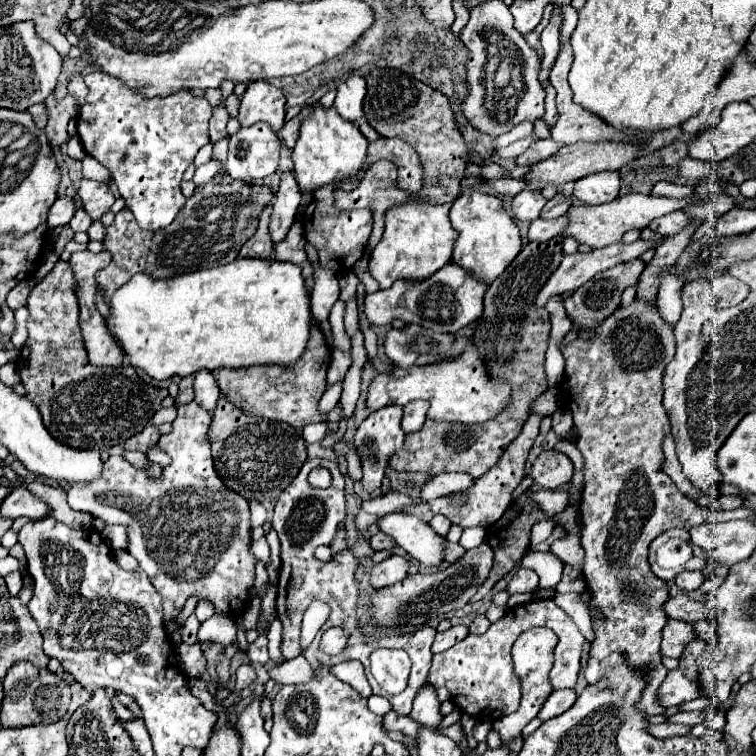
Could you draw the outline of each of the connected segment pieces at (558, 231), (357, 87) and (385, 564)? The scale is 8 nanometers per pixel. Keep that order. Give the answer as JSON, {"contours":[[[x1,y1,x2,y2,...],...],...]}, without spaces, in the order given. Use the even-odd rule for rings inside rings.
{"contours":[[[566,213,558,219,550,219,550,221,534,219,530,229,528,229,528,237,530,237,530,241,538,241,538,243,550,241,556,235,562,235,566,227,568,227,568,215]],[[350,75,346,81,338,83,338,95,334,107,344,119,358,121,364,115,362,113,364,95,366,95,366,81,358,75]],[[392,555,392,557,386,557,382,563,374,565,372,571,370,571,370,583,372,587,380,589,380,587,390,587,398,581,402,581,408,573,408,559,404,557,398,557,398,555]]]}

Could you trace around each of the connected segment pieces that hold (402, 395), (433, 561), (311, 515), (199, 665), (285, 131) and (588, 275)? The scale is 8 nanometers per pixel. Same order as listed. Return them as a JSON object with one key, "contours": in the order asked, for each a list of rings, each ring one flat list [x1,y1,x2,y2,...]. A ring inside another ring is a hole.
{"contours":[[[468,347,458,359,436,361,424,367,398,367,392,375,378,375,368,391,368,409,376,411,386,405,406,405,414,399,424,399,430,403,428,417,436,421,458,421,458,423,484,423,498,417,508,405,512,395,508,381,492,381,484,361,476,347]],[[392,513,378,517,376,523,380,525,380,531,392,535,394,541,422,567,436,569,446,559,444,537,434,533,432,527,420,517,408,513]],[[312,459,308,461,296,479,284,489,280,495,276,507,274,507,274,519,272,525,280,537,282,543,282,567,280,567,280,581,278,581,278,599,276,599,276,611,278,619,284,623,282,633,282,653,286,659,294,659,300,655,300,623,302,615,308,609,310,601,322,599,332,607,330,619,324,623,324,627,334,627,336,621,342,621,340,627,352,633,360,635,360,629,356,625,356,601,358,601,358,583,354,581,356,571,356,559,350,551,338,555,334,561,322,563,314,559,314,549,318,545,330,545,336,527,340,521,346,519,346,499,344,499,344,477,338,471,338,465,326,459],[316,467,326,467,332,475,332,485,328,489,316,489,308,483,308,473]],[[180,643,176,651,180,655,180,663,184,671,206,671,206,659,202,655,200,643,194,643,194,645]],[[304,107,302,113,300,113,298,117,294,117,292,121,288,121,288,123,278,131,278,137,280,137,280,141,284,143,284,147,294,149,294,145,296,145,296,137,298,137,298,129,300,129,300,121,302,121,302,117,306,117,308,113,310,113,310,109]],[[640,239,640,241,630,243,630,245,626,245,626,243,614,243,614,245,606,245,606,247,600,247,600,249,590,249,588,253,576,251,576,253,572,253,572,255,564,255,560,267,550,275,550,279,546,281,546,285,538,291,534,305,536,305,536,307,544,307,552,297,562,295,564,291,574,291,574,289,578,289,578,287,584,285,588,279,592,279,596,273,600,273,600,271,604,271,604,269,610,269,610,267,614,267,614,265,618,265,618,263,632,261,632,259,640,257,646,249,658,247,662,241,664,241,664,239,658,239,658,241,652,241,652,243,650,243,650,241,642,241,642,239]]]}

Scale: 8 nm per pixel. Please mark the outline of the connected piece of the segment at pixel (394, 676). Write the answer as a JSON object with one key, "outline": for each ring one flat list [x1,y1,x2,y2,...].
{"outline":[[378,649,370,657,372,675,390,695,402,693,408,685,410,657,404,649]]}

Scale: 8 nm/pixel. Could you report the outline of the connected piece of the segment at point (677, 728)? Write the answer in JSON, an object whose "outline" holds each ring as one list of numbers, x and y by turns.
{"outline":[[664,723,664,725,650,725,648,731,658,737,658,739,666,739,666,737,676,737,676,735,688,735,692,726,674,723]]}

